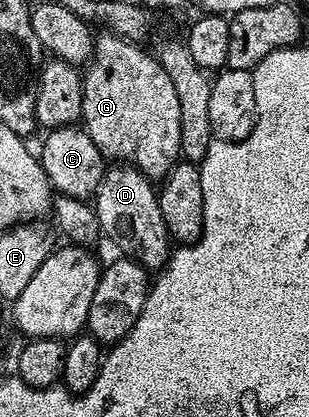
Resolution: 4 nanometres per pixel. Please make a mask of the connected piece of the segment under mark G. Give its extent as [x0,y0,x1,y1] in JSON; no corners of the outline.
[82,31,180,179]

